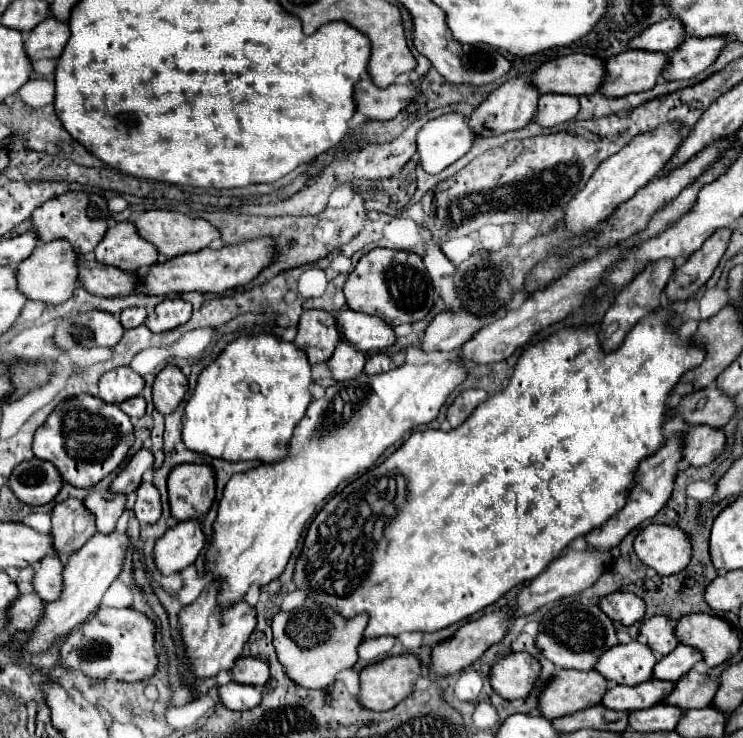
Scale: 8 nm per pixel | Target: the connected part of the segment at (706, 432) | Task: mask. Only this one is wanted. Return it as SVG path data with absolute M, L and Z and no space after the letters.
M687 425L685 451L681 451L681 461L691 467L703 467L721 455L723 447L725 435L721 429L713 429L709 425Z

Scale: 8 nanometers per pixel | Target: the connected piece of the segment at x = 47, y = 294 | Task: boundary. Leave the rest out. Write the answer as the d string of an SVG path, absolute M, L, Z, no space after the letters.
M65 239L51 241L51 243L39 243L37 249L33 251L31 257L27 257L19 267L17 267L17 283L23 295L29 299L39 299L45 303L65 303L75 287L77 287L77 263L79 263L77 251L73 251L71 243Z

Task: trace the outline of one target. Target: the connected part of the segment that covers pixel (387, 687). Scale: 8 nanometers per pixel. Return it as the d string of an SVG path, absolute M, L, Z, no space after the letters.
M415 655L385 657L359 673L359 705L371 711L389 711L411 693L411 685L419 677L421 665Z

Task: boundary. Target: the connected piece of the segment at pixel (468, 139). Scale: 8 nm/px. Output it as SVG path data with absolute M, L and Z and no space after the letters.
M447 113L425 123L417 137L419 161L431 175L441 173L445 167L461 159L475 141L469 117L461 113Z

